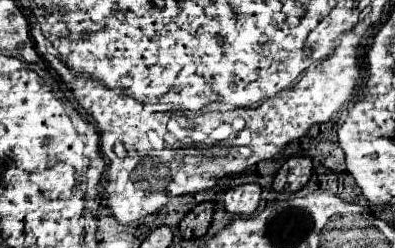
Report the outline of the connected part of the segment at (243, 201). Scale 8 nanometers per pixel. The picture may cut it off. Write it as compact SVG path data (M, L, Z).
M241 184L241 186L229 188L225 192L225 210L231 214L249 216L257 210L259 198L261 198L259 184Z

